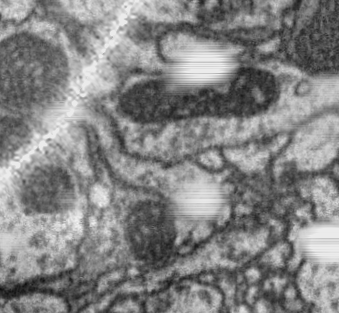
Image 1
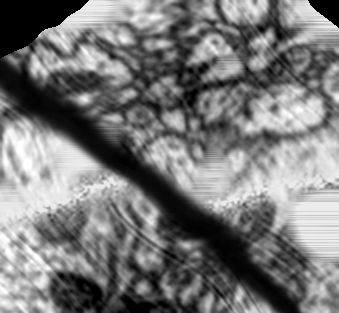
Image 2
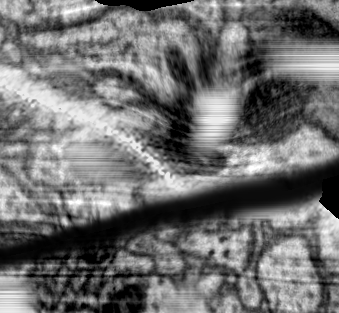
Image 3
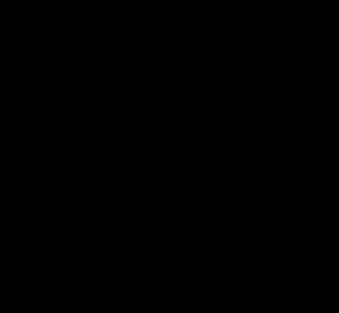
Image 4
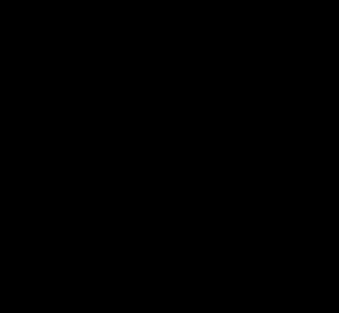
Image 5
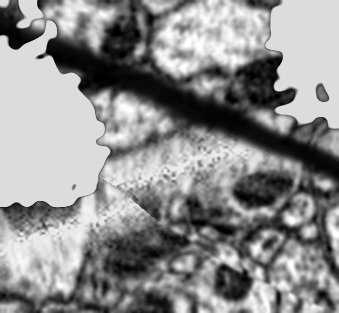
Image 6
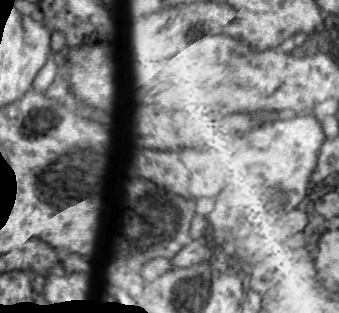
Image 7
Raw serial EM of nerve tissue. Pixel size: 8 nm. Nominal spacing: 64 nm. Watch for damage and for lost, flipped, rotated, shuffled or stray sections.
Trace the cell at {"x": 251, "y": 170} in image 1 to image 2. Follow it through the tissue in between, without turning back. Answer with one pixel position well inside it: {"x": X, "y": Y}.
{"x": 234, "y": 159}

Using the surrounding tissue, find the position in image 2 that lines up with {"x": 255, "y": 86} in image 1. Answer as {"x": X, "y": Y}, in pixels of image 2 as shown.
{"x": 252, "y": 222}

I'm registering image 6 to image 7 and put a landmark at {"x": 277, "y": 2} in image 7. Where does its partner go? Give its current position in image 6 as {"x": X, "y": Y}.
{"x": 190, "y": 81}

